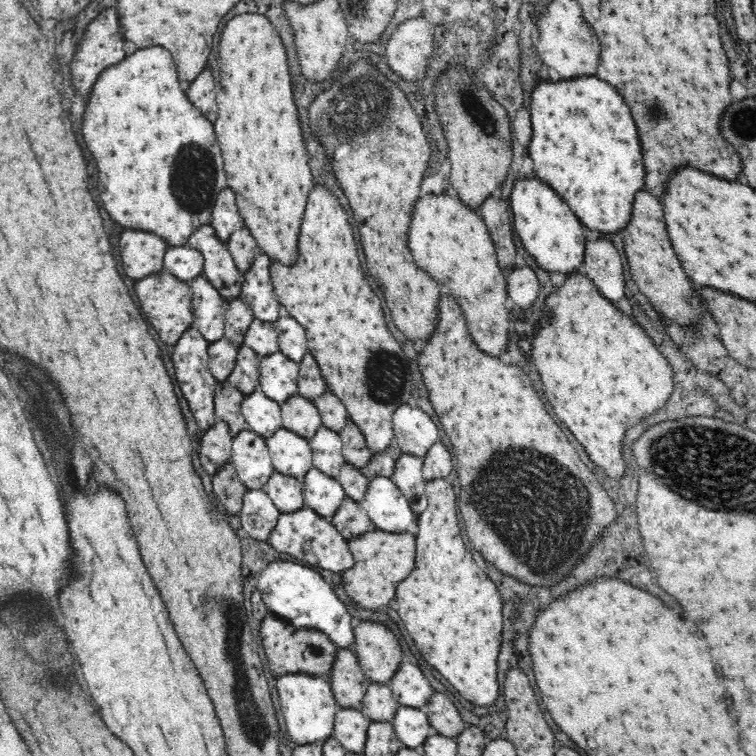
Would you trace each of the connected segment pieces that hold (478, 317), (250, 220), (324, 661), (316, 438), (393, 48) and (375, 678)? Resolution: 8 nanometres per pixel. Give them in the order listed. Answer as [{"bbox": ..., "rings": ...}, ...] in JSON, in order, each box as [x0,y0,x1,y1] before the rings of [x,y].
[{"bbox":[408,194,511,356],"rings":[[[428,194],[416,202],[408,228],[408,246],[416,264],[434,280],[445,284],[462,307],[466,324],[477,346],[490,356],[508,349],[508,326],[511,308],[507,280],[502,275],[496,249],[484,219],[459,197]]]},{"bbox":[214,14,312,266],"rings":[[[240,14],[232,18],[220,40],[220,90],[218,120],[214,124],[218,144],[224,156],[228,188],[236,194],[243,224],[256,239],[261,252],[286,266],[294,266],[298,258],[298,232],[308,194],[312,190],[312,174],[308,154],[302,140],[300,120],[292,98],[292,82],[288,72],[286,49],[274,26],[260,14]]]},{"bbox":[260,613,338,676],"rings":[[[271,613],[262,620],[260,636],[268,657],[267,666],[277,676],[300,672],[312,676],[328,674],[336,660],[338,647],[328,635],[318,629],[296,628]]]},{"bbox":[309,426,345,479],"rings":[[[320,426],[309,440],[313,467],[328,476],[338,479],[345,460],[342,454],[343,442],[338,432]]]},{"bbox":[386,16,435,83],"rings":[[[422,16],[402,22],[386,43],[390,68],[406,81],[420,83],[429,65],[427,57],[435,49],[433,28]]]},{"bbox":[353,622,402,684],"rings":[[[362,622],[353,626],[354,650],[363,673],[371,682],[389,684],[402,662],[402,650],[384,624]]]}]

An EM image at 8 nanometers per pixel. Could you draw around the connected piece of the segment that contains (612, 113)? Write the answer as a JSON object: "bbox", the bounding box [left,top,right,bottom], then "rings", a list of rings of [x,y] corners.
{"bbox":[528,75,644,231],"rings":[[[596,75],[540,80],[533,83],[529,113],[532,138],[528,155],[534,163],[535,176],[550,185],[590,230],[621,231],[630,222],[634,194],[644,186],[642,146],[638,144],[638,130],[622,96]]]}

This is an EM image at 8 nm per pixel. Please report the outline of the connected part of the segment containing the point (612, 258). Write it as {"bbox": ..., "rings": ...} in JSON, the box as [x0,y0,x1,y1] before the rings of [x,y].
{"bbox":[581,238,626,304],"rings":[[[604,238],[585,242],[581,271],[598,287],[606,299],[616,304],[626,297],[622,258],[618,250]]]}

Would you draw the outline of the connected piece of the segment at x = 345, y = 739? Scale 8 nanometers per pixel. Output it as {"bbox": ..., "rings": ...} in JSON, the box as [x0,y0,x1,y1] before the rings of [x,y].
{"bbox":[332,708,370,754],"rings":[[[340,708],[334,718],[332,737],[348,753],[363,754],[370,722],[360,709]]]}

